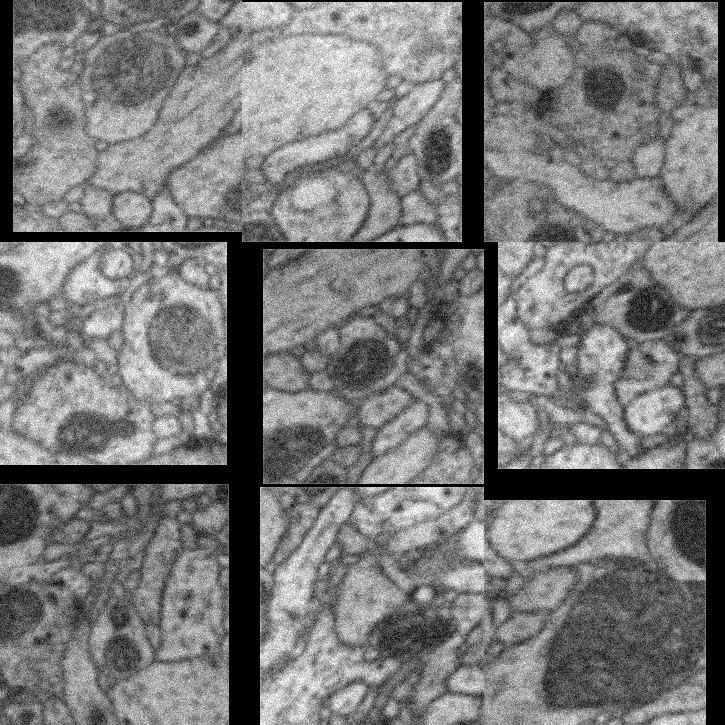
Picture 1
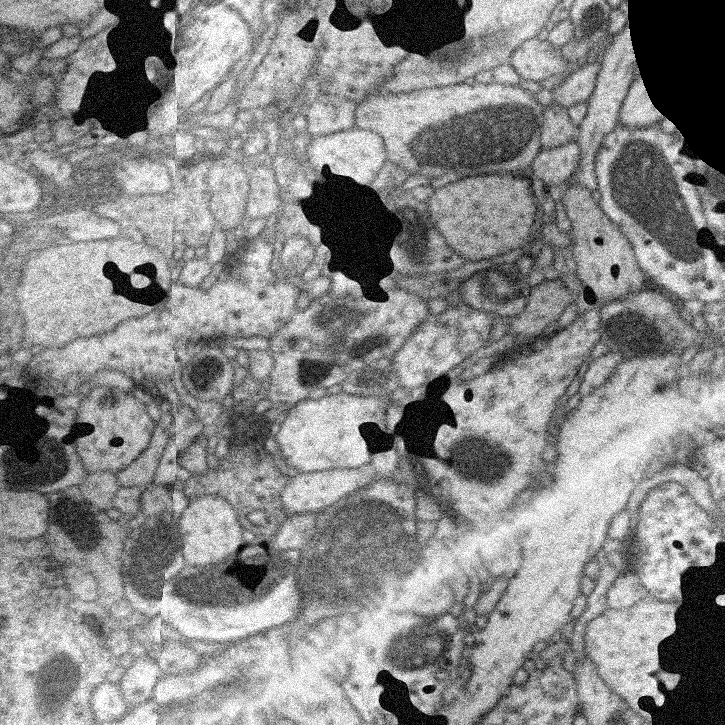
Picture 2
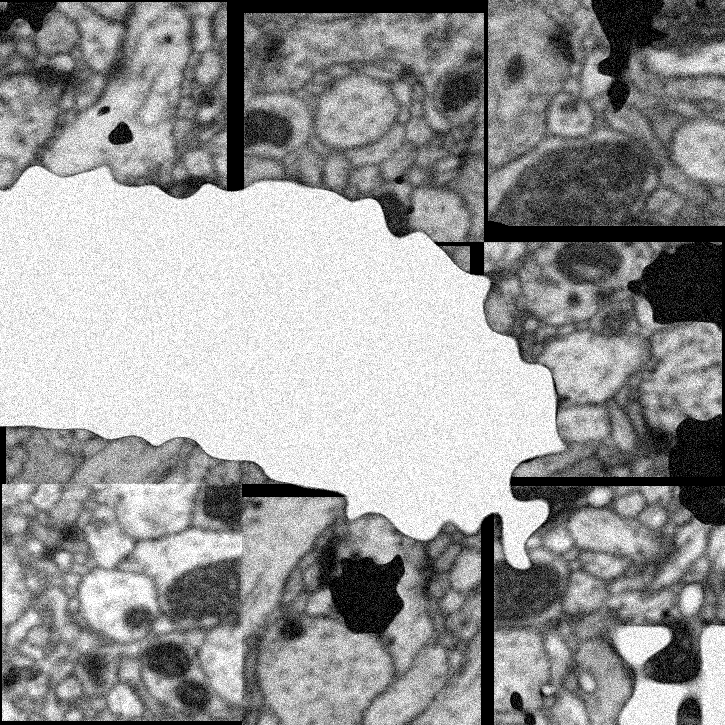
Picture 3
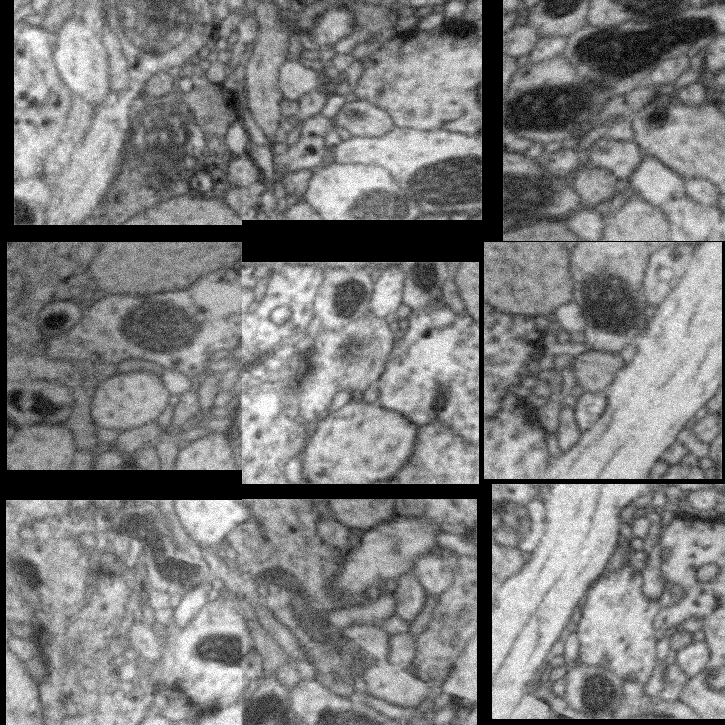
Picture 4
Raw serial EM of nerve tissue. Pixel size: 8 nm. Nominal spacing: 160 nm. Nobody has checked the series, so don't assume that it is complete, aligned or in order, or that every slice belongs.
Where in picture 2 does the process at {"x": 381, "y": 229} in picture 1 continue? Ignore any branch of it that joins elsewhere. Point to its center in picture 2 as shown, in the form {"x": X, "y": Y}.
{"x": 141, "y": 474}

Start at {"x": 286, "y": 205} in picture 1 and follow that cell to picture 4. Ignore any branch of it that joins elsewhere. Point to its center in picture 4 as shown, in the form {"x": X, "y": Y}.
{"x": 130, "y": 399}

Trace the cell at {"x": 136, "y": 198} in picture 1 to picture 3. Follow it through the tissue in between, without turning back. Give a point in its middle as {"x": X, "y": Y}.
{"x": 124, "y": 606}

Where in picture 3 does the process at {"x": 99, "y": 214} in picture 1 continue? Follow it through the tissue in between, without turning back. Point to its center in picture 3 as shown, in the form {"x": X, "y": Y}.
{"x": 110, "y": 545}

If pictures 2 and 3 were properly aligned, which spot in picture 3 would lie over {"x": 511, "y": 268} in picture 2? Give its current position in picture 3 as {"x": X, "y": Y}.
{"x": 519, "y": 724}

